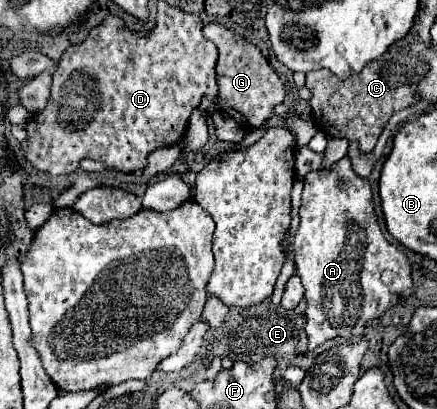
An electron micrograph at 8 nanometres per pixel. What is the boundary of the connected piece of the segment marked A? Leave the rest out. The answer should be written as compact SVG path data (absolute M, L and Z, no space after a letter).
M340 160L332 170L310 172L304 178L302 206L300 206L300 226L294 236L294 260L296 272L302 278L306 290L308 310L306 310L306 334L308 350L318 348L330 338L360 338L364 328L374 318L384 316L386 310L402 302L412 294L412 266L408 256L392 246L378 224L374 212L370 182L358 178L352 170L350 160Z

